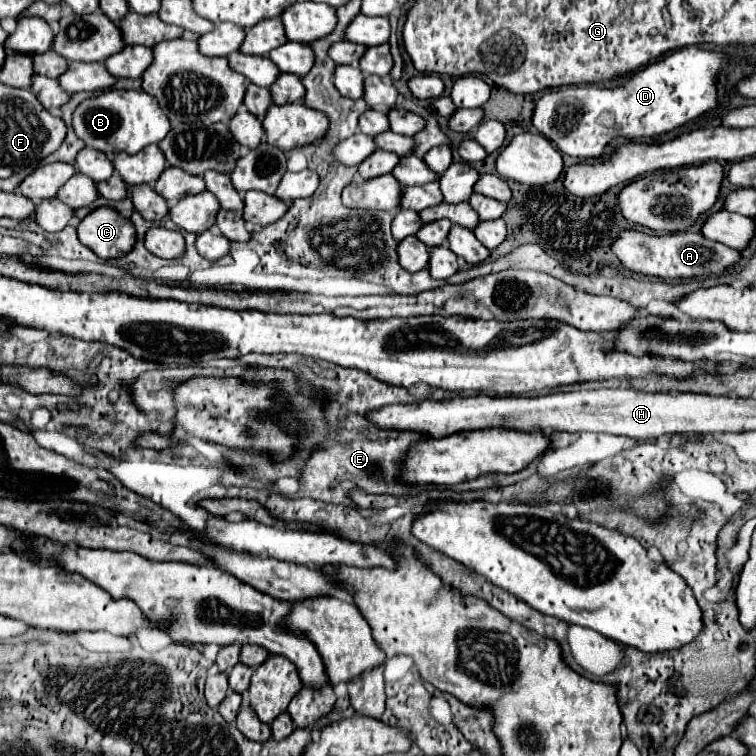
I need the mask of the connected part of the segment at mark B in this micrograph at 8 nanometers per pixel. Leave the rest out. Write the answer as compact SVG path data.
M108 89L96 97L84 99L72 113L74 133L96 151L104 151L108 157L120 151L130 155L138 153L150 143L158 143L170 131L170 121L158 107L156 97L144 91L126 91L126 89Z

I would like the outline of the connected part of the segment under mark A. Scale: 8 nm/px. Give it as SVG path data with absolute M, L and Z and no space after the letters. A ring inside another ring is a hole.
M620 231L616 241L610 245L612 253L620 259L624 269L636 271L642 275L654 275L662 279L676 277L706 277L706 275L722 275L730 265L734 265L740 257L736 249L730 249L722 243L708 241L700 233L678 231L666 235L648 235L642 231Z

